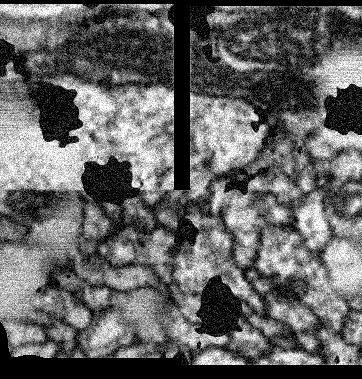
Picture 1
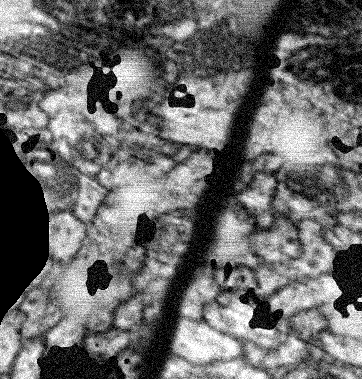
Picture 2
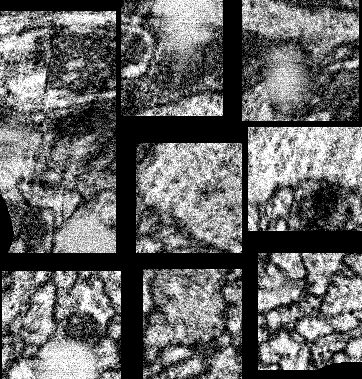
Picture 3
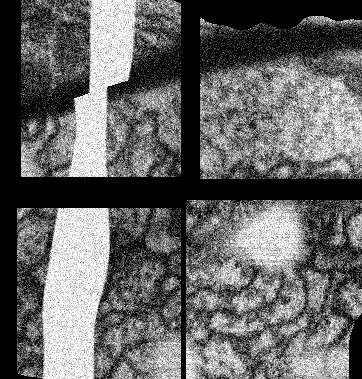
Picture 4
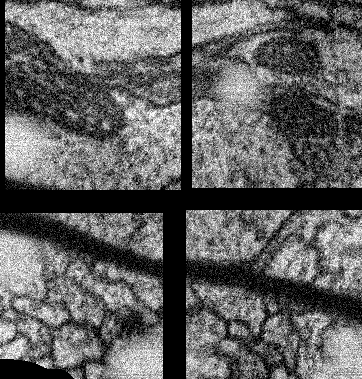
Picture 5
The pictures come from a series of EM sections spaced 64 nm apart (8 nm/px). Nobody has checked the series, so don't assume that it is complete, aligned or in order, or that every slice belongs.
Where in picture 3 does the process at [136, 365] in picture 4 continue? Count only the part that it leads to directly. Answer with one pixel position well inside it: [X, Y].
[226, 368]

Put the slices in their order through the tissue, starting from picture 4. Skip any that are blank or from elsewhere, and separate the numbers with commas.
4, 2, 1, 3, 5

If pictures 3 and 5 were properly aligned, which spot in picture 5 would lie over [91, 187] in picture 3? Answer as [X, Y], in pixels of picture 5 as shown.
[306, 221]

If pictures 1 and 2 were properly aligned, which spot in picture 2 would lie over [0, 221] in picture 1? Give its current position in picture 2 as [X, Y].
[361, 213]

